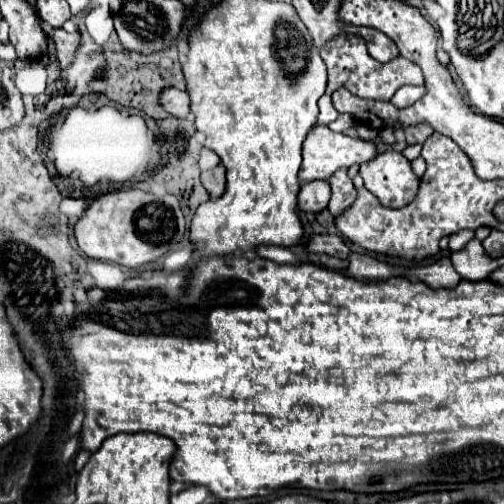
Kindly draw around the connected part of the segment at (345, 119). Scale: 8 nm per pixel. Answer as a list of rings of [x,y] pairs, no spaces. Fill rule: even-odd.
[[[339,115],[337,121],[329,123],[329,127],[331,127],[333,131],[347,131],[347,129],[353,129],[355,125],[357,125],[357,121],[355,121],[353,117],[349,117],[349,115]]]

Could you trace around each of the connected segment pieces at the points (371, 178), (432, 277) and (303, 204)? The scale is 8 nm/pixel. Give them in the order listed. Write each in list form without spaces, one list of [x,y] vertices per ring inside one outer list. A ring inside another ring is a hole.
[[[385,151],[361,165],[365,187],[379,197],[385,207],[405,207],[419,189],[419,179],[409,161],[397,151]]]
[[[441,257],[425,267],[413,267],[403,273],[409,275],[411,279],[419,279],[419,281],[427,283],[433,289],[435,287],[455,287],[461,281],[461,275],[455,271],[449,257]]]
[[[311,181],[311,183],[303,183],[297,203],[301,211],[309,211],[309,213],[321,213],[331,197],[331,189],[327,181]]]

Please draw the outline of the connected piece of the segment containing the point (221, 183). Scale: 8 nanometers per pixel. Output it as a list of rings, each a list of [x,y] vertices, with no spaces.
[[[217,165],[215,169],[203,171],[201,173],[201,183],[209,191],[211,199],[221,197],[221,193],[225,191],[225,167],[223,165]]]

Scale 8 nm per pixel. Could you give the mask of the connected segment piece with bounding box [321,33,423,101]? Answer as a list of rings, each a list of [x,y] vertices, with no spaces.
[[[339,33],[333,39],[329,39],[321,47],[321,57],[327,63],[329,69],[329,81],[327,81],[327,95],[335,93],[339,87],[349,89],[353,95],[363,97],[363,99],[381,99],[389,101],[393,93],[403,87],[403,85],[423,85],[423,73],[417,65],[407,61],[405,57],[397,57],[389,63],[379,63],[375,61],[365,47],[363,37],[359,35],[349,35],[349,33]]]

